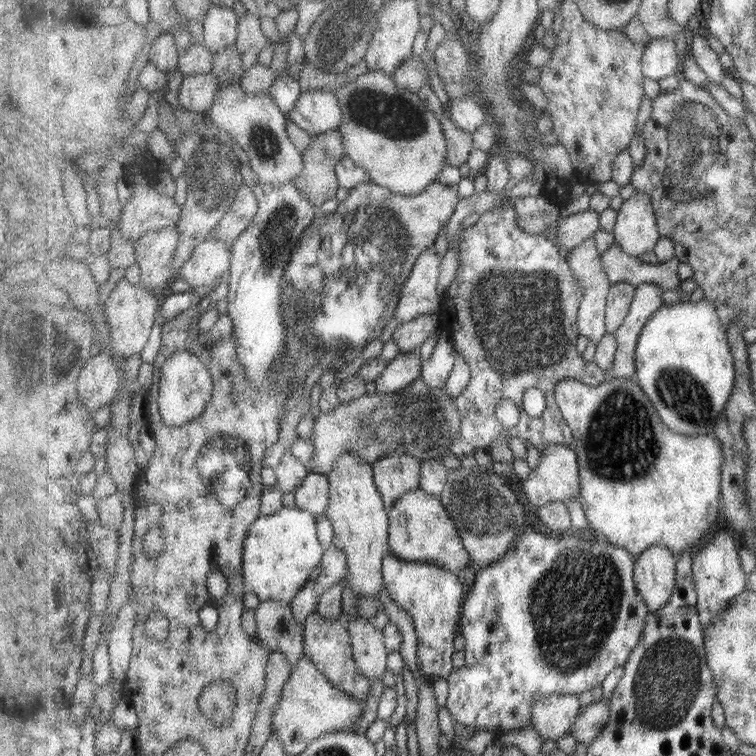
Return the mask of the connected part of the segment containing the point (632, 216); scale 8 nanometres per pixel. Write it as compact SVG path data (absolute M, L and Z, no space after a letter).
M636 191L624 201L618 210L613 232L616 242L629 255L641 255L655 250L661 233L657 224L656 210L647 193Z

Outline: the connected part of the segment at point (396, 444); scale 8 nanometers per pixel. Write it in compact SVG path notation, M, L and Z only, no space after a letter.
M419 378L407 389L395 393L367 394L323 412L316 419L313 437L309 439L313 446L309 467L314 472L328 475L338 458L347 451L361 455L371 464L394 450L405 451L405 454L412 454L421 460L441 460L450 453L461 428L462 417L453 394L446 389L432 391L429 384Z

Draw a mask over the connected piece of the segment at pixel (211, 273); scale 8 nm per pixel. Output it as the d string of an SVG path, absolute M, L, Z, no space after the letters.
M207 239L196 248L194 255L180 268L181 276L196 290L200 286L211 286L217 278L223 280L231 274L233 249L221 239Z

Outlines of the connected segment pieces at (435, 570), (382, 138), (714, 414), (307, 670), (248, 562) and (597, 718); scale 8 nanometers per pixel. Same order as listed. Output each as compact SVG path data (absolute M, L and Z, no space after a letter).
M391 553L384 558L384 583L389 597L413 619L418 637L418 668L429 675L431 682L449 678L454 671L455 636L461 630L465 584L461 575L437 563L406 561Z
M367 70L363 74L358 75L357 78L351 82L344 81L343 84L337 88L335 93L337 93L337 97L340 98L341 108L344 110L345 120L339 129L344 138L347 157L351 158L358 166L367 170L367 173L369 173L369 182L380 184L399 194L413 196L425 192L425 190L428 189L429 184L433 184L433 182L439 180L439 174L441 174L443 166L448 164L445 154L448 153L449 141L445 136L444 126L441 124L440 117L438 117L438 114L434 113L432 110L429 110L429 107L425 105L424 99L422 99L419 94L401 88L395 81L393 81L393 77L391 77L390 74L385 74L381 70Z
M702 298L697 302L689 301L671 305L666 304L653 314L649 322L645 324L643 332L641 332L636 350L636 374L634 380L649 394L649 398L651 398L653 404L657 406L657 412L663 416L661 420L663 420L665 424L669 424L671 430L677 430L677 434L685 434L687 436L710 435L713 434L717 428L718 421L724 414L725 407L727 407L727 402L732 398L737 379L737 370L734 363L735 358L733 356L732 346L729 345L728 330L725 329L723 323L721 323L721 317L719 317L719 313L717 313L717 305L715 305L715 303L709 301L709 299Z
M305 656L293 666L282 695L282 702L277 704L273 716L272 736L279 737L285 743L287 754L305 752L313 740L327 733L354 731L363 714L364 701L351 697L333 685L333 681Z
M297 507L283 508L271 516L261 515L249 529L244 546L244 584L262 601L281 601L291 603L297 594L305 588L305 584L312 577L312 572L321 564L326 551L317 534L317 517L307 510Z
M603 699L594 705L581 708L571 732L576 741L590 745L605 730L611 716L611 701Z

